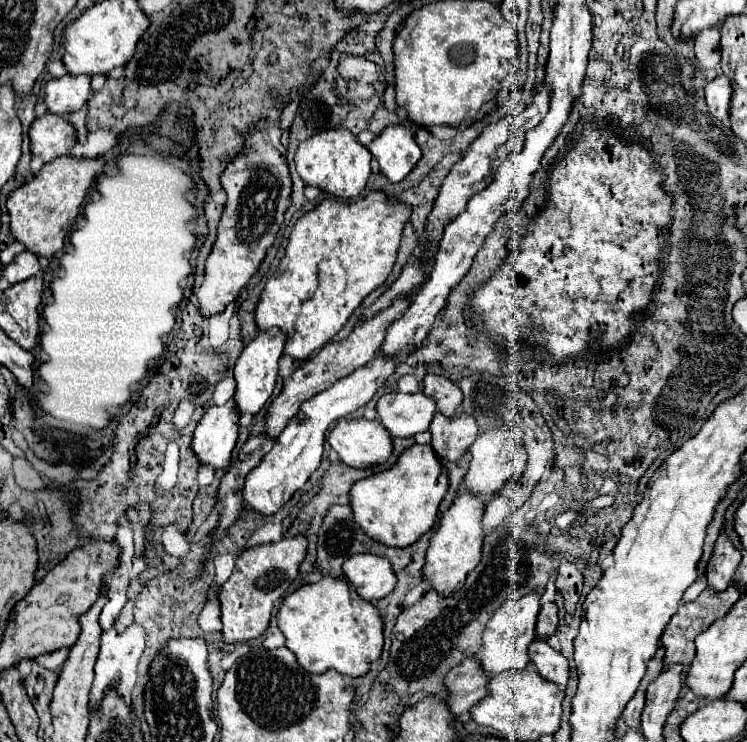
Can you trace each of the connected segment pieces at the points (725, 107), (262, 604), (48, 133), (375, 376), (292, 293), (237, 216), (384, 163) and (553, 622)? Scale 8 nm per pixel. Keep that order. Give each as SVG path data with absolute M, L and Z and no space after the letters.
M717 76L705 86L705 102L709 114L721 122L729 118L729 102L731 102L731 82L727 76Z
M299 534L283 538L273 544L251 546L235 560L235 570L223 584L223 590L219 594L225 642L229 644L247 642L259 638L269 628L269 618L275 600L281 598L291 586L291 582L297 578L305 554L307 554L307 538Z
M45 114L31 124L29 140L33 156L43 158L43 162L53 162L59 156L71 154L77 136L75 128L63 116Z
M379 358L373 360L371 364L367 362L365 366L357 368L353 374L337 380L325 392L303 402L297 416L283 428L283 432L275 440L271 452L267 452L261 464L247 474L243 484L243 512L257 512L267 516L275 514L285 502L289 502L293 492L297 492L309 480L309 476L319 468L327 428L339 418L365 406L383 386L387 376L393 374L395 364L397 364L395 358Z
M373 190L369 196L353 202L341 204L337 200L323 200L311 212L303 214L291 230L289 244L285 248L285 256L277 268L277 272L267 280L257 310L255 322L259 330L267 328L285 328L287 346L285 354L295 360L309 358L315 350L323 348L347 322L353 310L363 302L367 294L379 288L397 260L397 248L401 244L401 232L409 220L409 204L391 202L385 192Z
M269 120L269 122L259 122L255 130L249 134L249 140L245 144L245 152L233 160L233 164L227 166L227 170L221 174L221 184L227 192L227 204L219 222L219 234L217 242L205 262L205 278L199 288L195 288L197 296L197 310L201 316L213 316L221 314L227 304L231 304L239 290L249 282L249 278L257 272L259 264L263 262L267 248L273 244L277 230L283 224L283 214L289 206L289 194L291 194L291 178L289 178L289 168L285 164L285 146L281 144L281 128L279 120Z
M401 124L387 126L367 148L379 160L381 172L391 182L401 182L421 158L421 148L413 132Z
M547 602L547 604L543 604L543 606L541 606L541 612L539 612L537 618L539 618L539 620L537 620L537 634L539 634L539 638L547 638L547 636L555 634L555 630L557 630L557 622L559 622L555 602Z

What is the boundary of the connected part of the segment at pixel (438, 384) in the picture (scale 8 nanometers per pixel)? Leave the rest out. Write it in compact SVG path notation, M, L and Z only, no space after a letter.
M435 374L425 376L423 394L433 398L439 412L445 414L447 418L455 418L455 410L463 402L463 392L459 390L459 386L445 376L435 376Z

